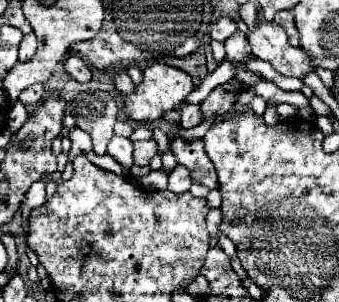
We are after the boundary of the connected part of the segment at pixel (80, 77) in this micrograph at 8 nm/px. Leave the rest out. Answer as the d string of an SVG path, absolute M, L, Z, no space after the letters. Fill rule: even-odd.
M69 55L69 57L67 57L67 61L65 61L65 71L67 71L75 81L79 81L79 83L91 81L91 69L89 69L89 65L87 65L81 57L77 57L77 55Z

